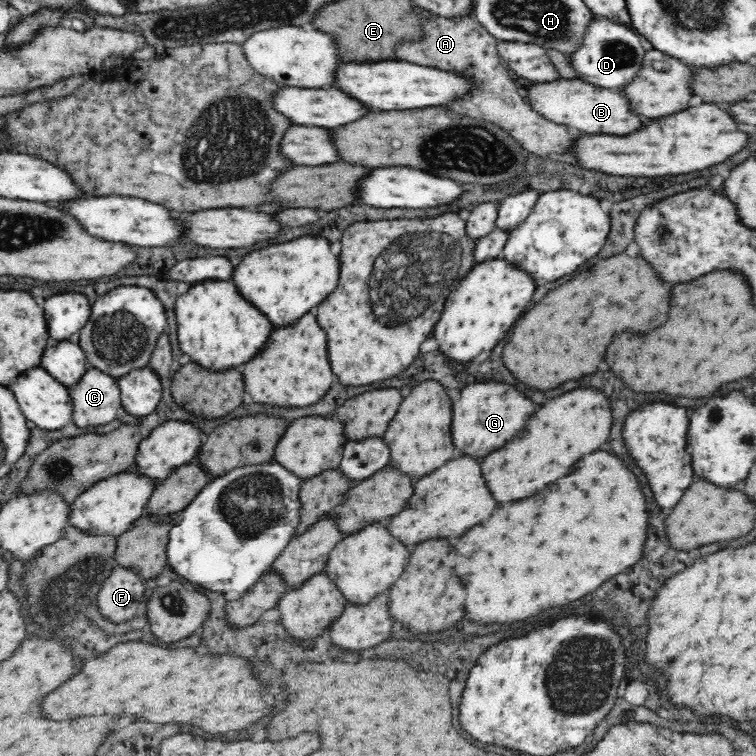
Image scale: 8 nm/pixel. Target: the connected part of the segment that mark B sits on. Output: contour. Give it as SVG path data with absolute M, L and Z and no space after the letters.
M576 78L538 82L526 89L526 94L530 106L540 116L556 124L574 126L576 130L586 134L630 134L646 120L630 110L628 99L620 90L594 86Z

